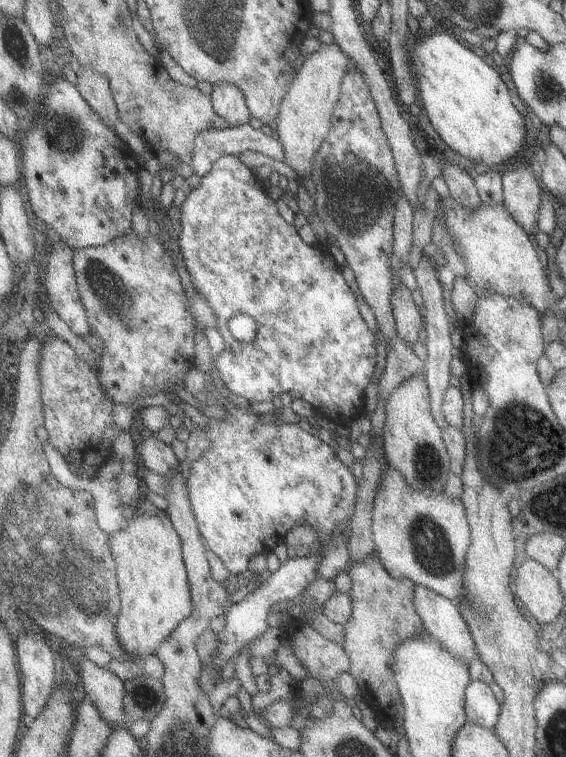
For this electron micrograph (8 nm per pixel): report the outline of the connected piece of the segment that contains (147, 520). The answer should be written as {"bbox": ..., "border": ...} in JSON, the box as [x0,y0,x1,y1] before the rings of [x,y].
{"bbox":[111,511,193,663],"border":[[[160,511],[158,516],[136,513],[129,527],[112,534],[111,545],[119,566],[119,585],[122,590],[123,608],[119,616],[117,634],[124,650],[143,663],[166,642],[175,630],[191,616],[193,606],[191,577],[186,566],[182,537],[168,511]]]}

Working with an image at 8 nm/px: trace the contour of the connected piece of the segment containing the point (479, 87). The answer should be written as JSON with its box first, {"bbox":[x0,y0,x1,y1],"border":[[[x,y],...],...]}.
{"bbox":[412,26,526,166],"border":[[[439,26],[430,35],[415,39],[412,45],[413,68],[434,126],[434,138],[478,164],[500,166],[522,152],[526,142],[524,118],[514,108],[510,90],[500,74],[480,54],[450,35]]]}

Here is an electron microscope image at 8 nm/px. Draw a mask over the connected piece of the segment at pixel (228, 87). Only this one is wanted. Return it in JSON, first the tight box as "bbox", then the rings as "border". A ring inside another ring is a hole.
{"bbox":[212,83,253,127],"border":[[[219,83],[212,94],[215,109],[232,127],[247,125],[253,117],[246,95],[232,83]]]}

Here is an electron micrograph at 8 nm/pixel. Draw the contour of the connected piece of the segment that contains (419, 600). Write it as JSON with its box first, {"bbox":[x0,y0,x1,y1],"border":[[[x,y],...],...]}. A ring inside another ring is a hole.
{"bbox":[415,585,479,665],"border":[[[418,585],[416,587],[415,603],[424,619],[427,630],[432,633],[440,644],[456,658],[462,659],[467,665],[472,664],[479,657],[479,650],[475,636],[469,627],[468,621],[462,614],[461,606],[454,599],[438,594],[431,588]]]}

